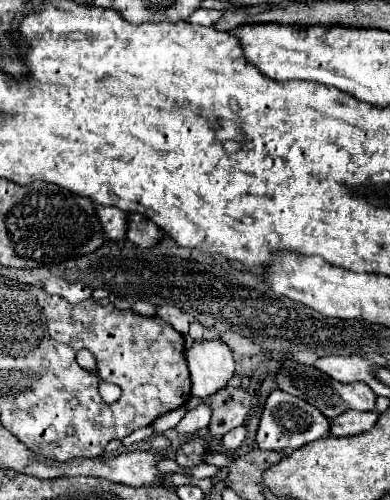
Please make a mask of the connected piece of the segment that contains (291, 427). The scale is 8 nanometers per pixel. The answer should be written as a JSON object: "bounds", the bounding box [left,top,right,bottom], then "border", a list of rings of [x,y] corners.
{"bounds":[257,389,329,451],"border":[[[281,389],[273,391],[267,397],[259,429],[257,429],[257,447],[269,449],[269,451],[283,451],[283,449],[299,449],[307,443],[313,443],[321,437],[325,437],[329,431],[329,419],[325,419],[313,405],[301,401],[299,397],[293,397]]]}

